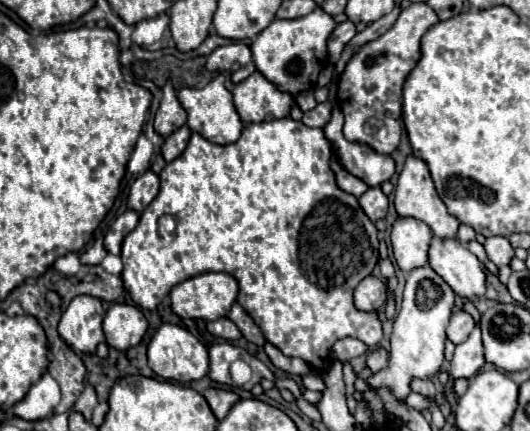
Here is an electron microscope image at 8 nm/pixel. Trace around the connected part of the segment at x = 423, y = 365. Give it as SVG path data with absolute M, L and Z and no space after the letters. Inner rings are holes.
M422 265L406 273L406 285L402 295L402 307L394 319L394 333L390 337L390 361L388 367L374 373L368 383L372 387L390 387L398 401L410 393L410 381L414 377L426 379L440 371L444 361L444 341L446 341L446 325L452 315L456 293L430 269L430 265Z

